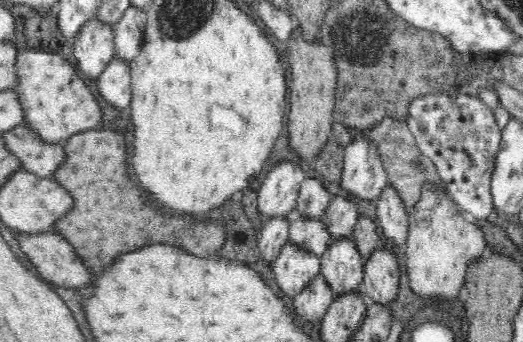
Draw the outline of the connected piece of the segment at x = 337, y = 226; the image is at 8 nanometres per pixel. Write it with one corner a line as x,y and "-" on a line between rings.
332,198
332,202
320,218
329,235
329,244
352,238
359,213
356,202
347,198

